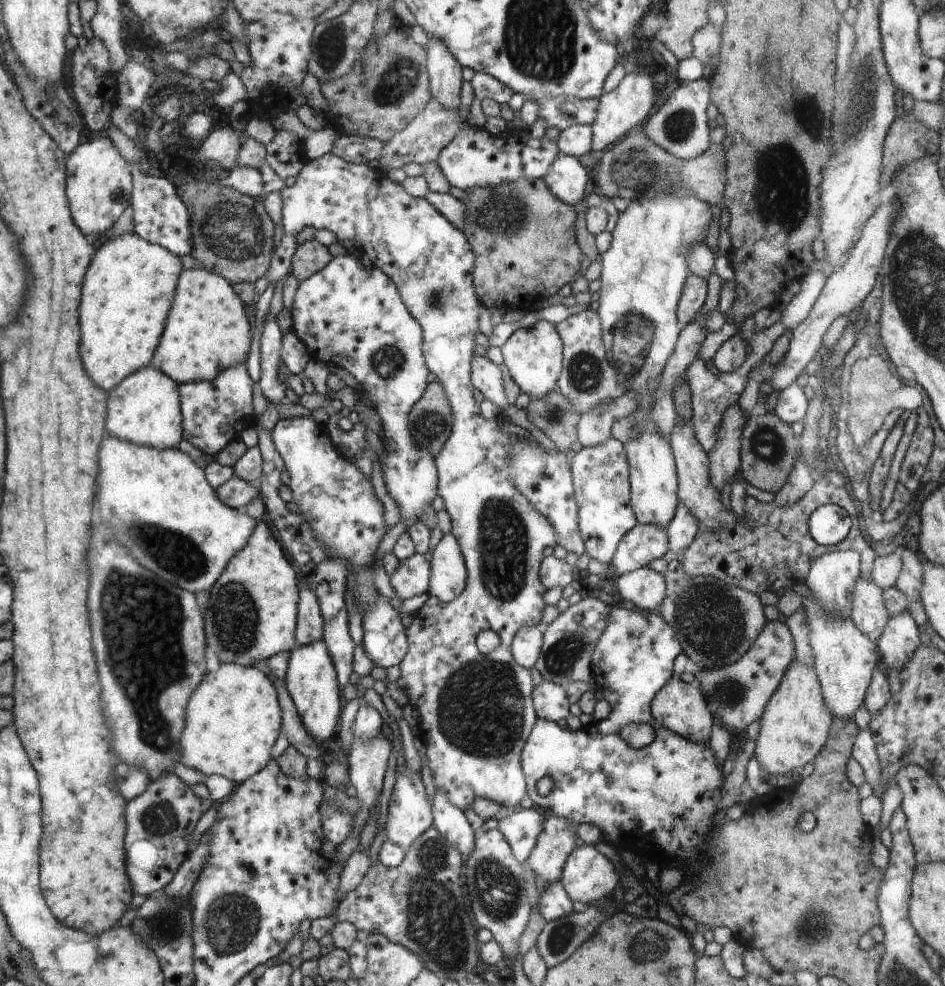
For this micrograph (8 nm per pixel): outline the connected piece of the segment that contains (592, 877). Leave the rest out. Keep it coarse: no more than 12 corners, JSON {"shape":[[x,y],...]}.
{"shape":[[595,845],[572,850],[560,878],[584,905],[612,894],[619,880]]}

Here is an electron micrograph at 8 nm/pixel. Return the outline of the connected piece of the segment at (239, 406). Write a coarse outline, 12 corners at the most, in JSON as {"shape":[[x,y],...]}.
{"shape":[[238,364],[179,385],[183,438],[213,457],[252,424]]}

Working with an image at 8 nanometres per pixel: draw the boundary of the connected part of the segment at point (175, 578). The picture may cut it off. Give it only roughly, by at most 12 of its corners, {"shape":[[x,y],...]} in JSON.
{"shape":[[106,434],[100,518],[208,593],[259,521],[178,448]]}

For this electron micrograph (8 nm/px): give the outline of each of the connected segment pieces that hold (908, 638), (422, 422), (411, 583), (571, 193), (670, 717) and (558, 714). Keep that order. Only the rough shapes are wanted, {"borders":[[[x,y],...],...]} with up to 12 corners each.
{"borders":[[[909,611],[889,616],[877,642],[888,670],[901,672],[920,644]],[[443,384],[411,411],[412,442],[438,456],[454,415]],[[430,558],[398,562],[390,584],[400,599],[426,593]],[[558,154],[543,180],[556,198],[576,206],[588,172],[576,156]],[[676,675],[652,700],[652,717],[708,744],[713,716],[698,686]],[[543,680],[532,694],[540,718],[556,723],[570,704],[560,684]]]}

